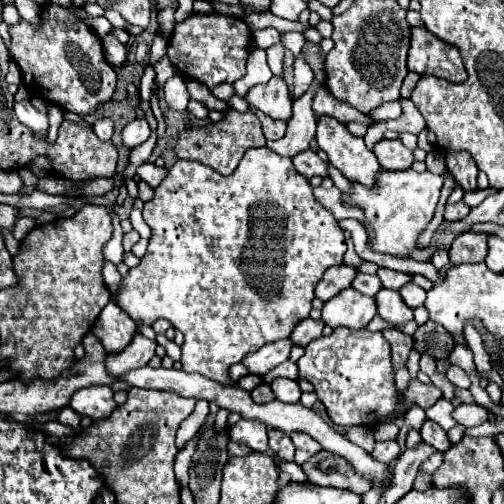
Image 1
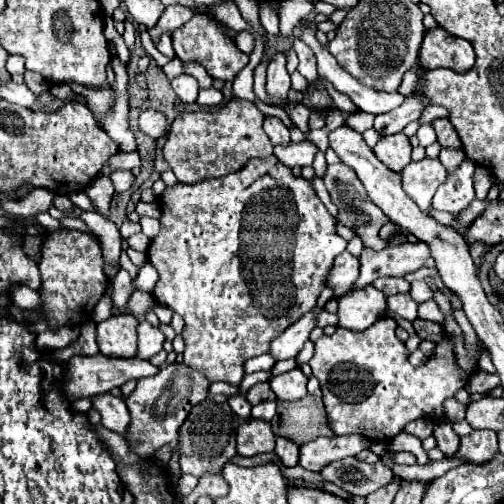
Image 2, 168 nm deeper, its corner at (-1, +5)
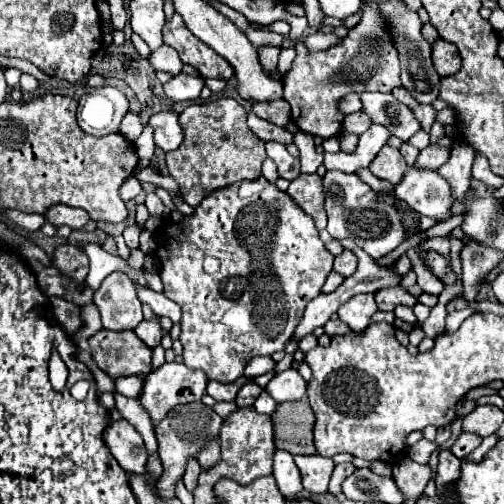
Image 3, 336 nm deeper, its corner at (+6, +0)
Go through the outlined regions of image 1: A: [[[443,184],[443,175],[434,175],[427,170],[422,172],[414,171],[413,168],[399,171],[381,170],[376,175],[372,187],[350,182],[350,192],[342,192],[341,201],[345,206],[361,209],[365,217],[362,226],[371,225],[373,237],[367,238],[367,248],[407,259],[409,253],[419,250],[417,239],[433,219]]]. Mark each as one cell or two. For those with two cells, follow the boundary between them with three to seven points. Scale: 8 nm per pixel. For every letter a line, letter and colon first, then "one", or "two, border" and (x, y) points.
A: one

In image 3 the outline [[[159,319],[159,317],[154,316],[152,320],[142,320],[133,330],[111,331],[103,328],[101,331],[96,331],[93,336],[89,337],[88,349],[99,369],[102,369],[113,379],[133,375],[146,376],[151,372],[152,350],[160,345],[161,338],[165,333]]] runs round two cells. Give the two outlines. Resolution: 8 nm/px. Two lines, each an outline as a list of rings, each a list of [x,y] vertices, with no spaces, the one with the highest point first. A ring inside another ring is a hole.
[[[154,316],[152,320],[142,320],[133,329],[138,339],[141,339],[141,342],[152,350],[157,345],[160,345],[161,338],[163,338],[165,333],[159,323],[159,319],[159,317]]]
[[[101,329],[89,337],[88,349],[99,369],[110,378],[146,376],[152,371],[152,349],[138,339],[133,330]]]

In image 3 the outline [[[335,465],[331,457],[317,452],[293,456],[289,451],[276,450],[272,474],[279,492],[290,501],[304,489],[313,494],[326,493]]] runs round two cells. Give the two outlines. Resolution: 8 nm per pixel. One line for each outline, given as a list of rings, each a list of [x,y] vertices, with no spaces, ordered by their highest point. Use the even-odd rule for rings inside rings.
[[[276,450],[273,457],[273,478],[287,501],[294,500],[296,495],[303,491],[303,484],[295,465],[294,456],[285,450]]]
[[[315,452],[312,455],[296,455],[294,460],[298,471],[300,471],[305,491],[313,494],[322,494],[328,491],[331,474],[333,474],[336,465],[331,457],[323,457]]]

